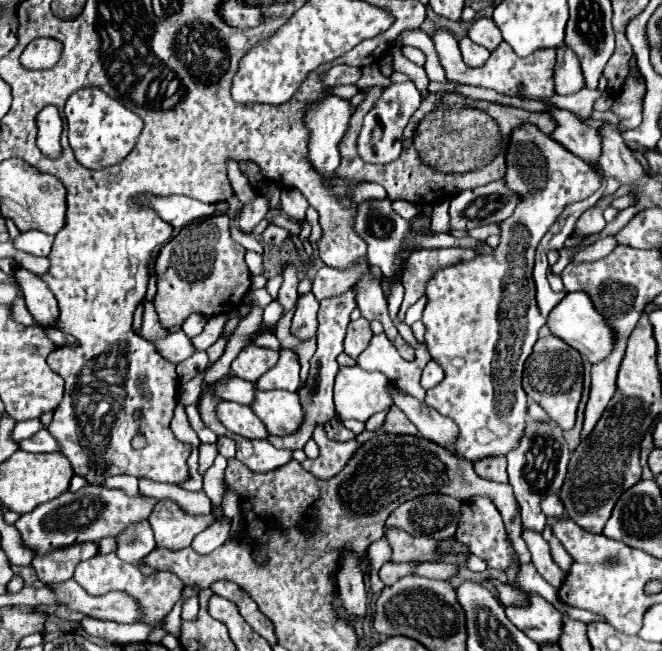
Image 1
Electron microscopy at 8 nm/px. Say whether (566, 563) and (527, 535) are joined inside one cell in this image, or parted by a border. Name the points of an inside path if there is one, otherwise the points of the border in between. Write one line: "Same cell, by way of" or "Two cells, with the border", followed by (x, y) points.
Two cells, with the border (542, 534), (544, 540), (550, 544), (553, 560), (567, 574)

